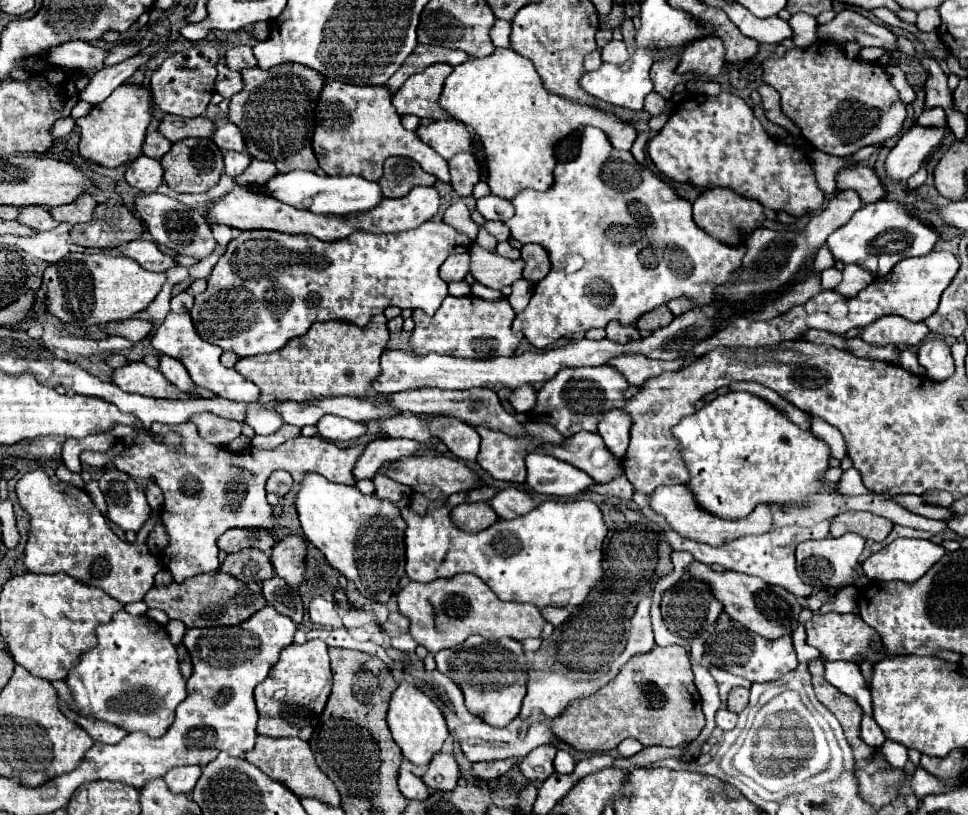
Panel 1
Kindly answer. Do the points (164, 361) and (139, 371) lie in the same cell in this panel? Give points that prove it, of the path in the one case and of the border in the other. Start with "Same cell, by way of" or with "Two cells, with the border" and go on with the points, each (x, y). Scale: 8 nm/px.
Two cells, with the border (158, 368), (165, 375), (165, 378), (179, 388), (179, 390), (182, 390), (182, 392), (195, 392)

